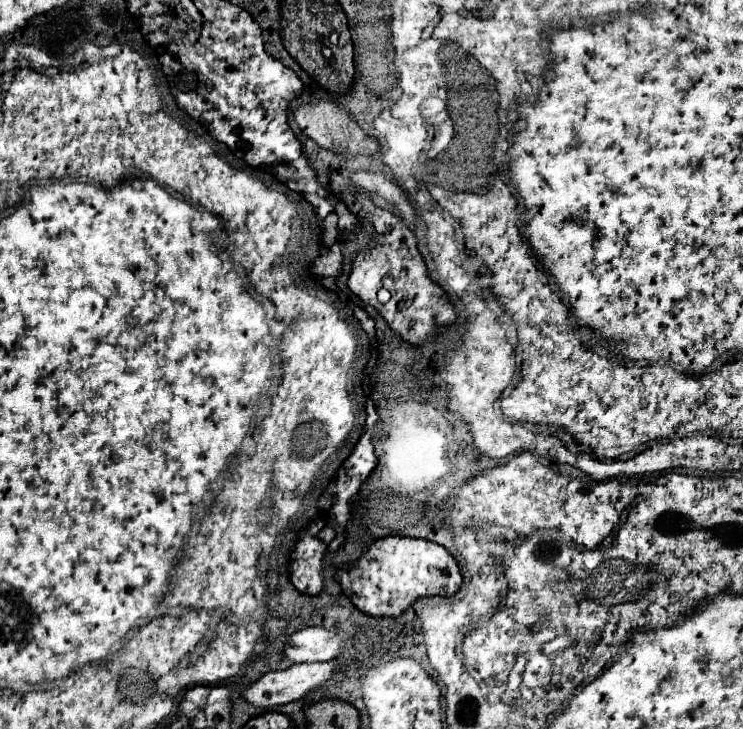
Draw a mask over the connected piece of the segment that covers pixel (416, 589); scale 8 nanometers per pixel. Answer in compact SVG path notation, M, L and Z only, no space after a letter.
M382 537L370 543L358 563L334 573L342 593L368 615L398 617L420 597L446 597L460 589L462 575L456 559L440 545L414 537Z

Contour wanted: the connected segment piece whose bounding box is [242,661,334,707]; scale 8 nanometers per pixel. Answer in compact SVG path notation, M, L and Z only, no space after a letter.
M300 663L284 671L270 671L242 691L242 697L254 707L274 707L302 699L308 691L328 681L334 663Z

